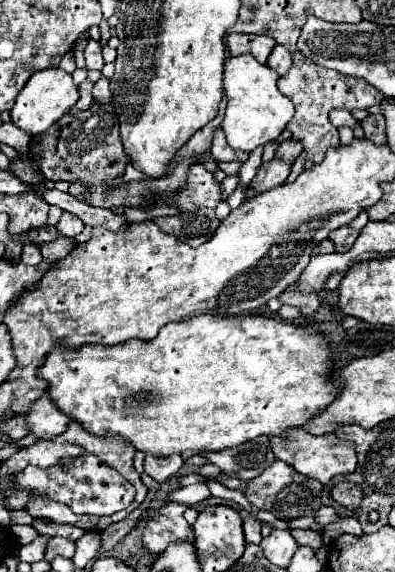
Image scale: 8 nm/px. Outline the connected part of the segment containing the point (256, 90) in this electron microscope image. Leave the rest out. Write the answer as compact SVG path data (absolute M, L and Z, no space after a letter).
M253 55L229 57L225 63L225 95L227 95L227 111L221 129L227 135L227 141L233 149L239 151L253 151L259 145L275 141L283 129L287 127L289 119L293 117L293 103L277 89L279 75L271 71L271 67L261 65Z

